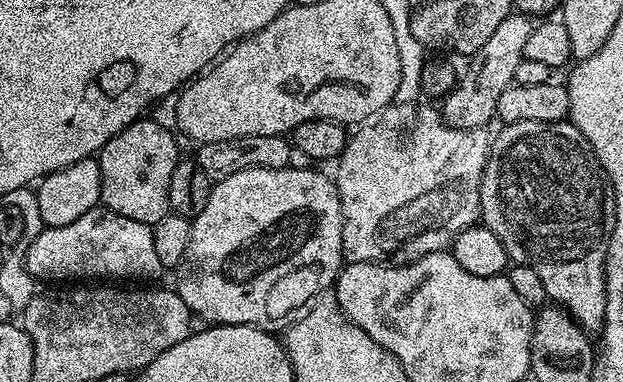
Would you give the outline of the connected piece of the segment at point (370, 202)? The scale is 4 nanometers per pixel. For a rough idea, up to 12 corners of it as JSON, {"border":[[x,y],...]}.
{"border":[[425,101],[336,160],[345,263],[452,248],[491,135]]}

